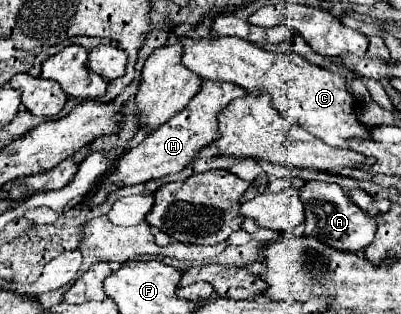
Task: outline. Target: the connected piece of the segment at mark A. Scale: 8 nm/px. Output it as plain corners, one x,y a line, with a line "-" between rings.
307,183
301,189
301,201
305,203
305,237
315,237
321,243
335,247
339,251
361,253
375,237
377,223
375,219
361,211
349,195
335,183

